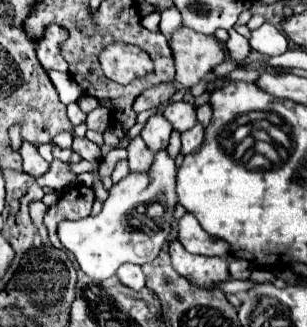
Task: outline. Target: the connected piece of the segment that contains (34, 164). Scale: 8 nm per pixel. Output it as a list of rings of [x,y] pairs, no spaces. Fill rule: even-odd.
[[[23,142],[21,156],[23,156],[23,172],[25,174],[29,174],[33,178],[39,178],[49,170],[49,164],[41,158],[41,154],[37,152],[37,148],[33,144]]]

